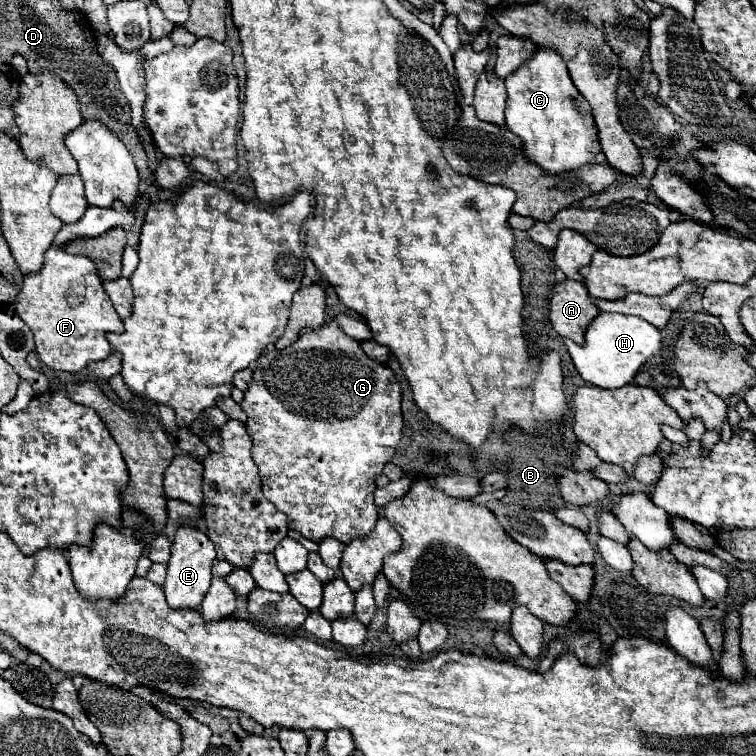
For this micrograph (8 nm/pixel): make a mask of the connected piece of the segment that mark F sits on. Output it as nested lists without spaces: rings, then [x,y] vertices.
[[[57,246],[47,250],[39,274],[25,276],[15,310],[35,336],[37,356],[51,370],[79,372],[93,360],[105,360],[111,354],[105,332],[123,332],[123,322],[103,292],[95,264],[87,256],[67,254]]]

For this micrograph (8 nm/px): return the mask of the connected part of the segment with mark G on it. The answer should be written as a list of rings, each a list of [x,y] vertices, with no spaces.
[[[327,322],[317,330],[303,330],[299,340],[295,344],[291,344],[289,348],[285,348],[285,350],[267,350],[257,362],[257,368],[253,372],[253,384],[247,388],[245,400],[241,402],[241,408],[247,414],[245,428],[247,428],[249,436],[253,438],[251,456],[255,460],[257,468],[259,468],[263,494],[271,504],[275,504],[277,510],[287,514],[289,530],[297,530],[305,538],[309,538],[313,542],[321,542],[323,538],[335,538],[335,540],[339,540],[343,544],[349,544],[349,540],[365,538],[365,536],[371,534],[371,530],[375,528],[375,524],[379,520],[379,510],[377,510],[375,496],[373,496],[375,478],[379,474],[383,474],[385,464],[391,462],[391,458],[393,458],[393,454],[397,450],[397,442],[401,438],[401,386],[397,384],[397,378],[395,378],[391,368],[369,360],[369,356],[365,356],[361,352],[357,340],[349,338],[335,322]]]

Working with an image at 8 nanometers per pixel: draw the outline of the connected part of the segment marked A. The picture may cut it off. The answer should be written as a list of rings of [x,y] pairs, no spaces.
[[[565,280],[553,286],[549,320],[557,334],[571,338],[577,344],[585,342],[585,330],[599,314],[585,284]]]

